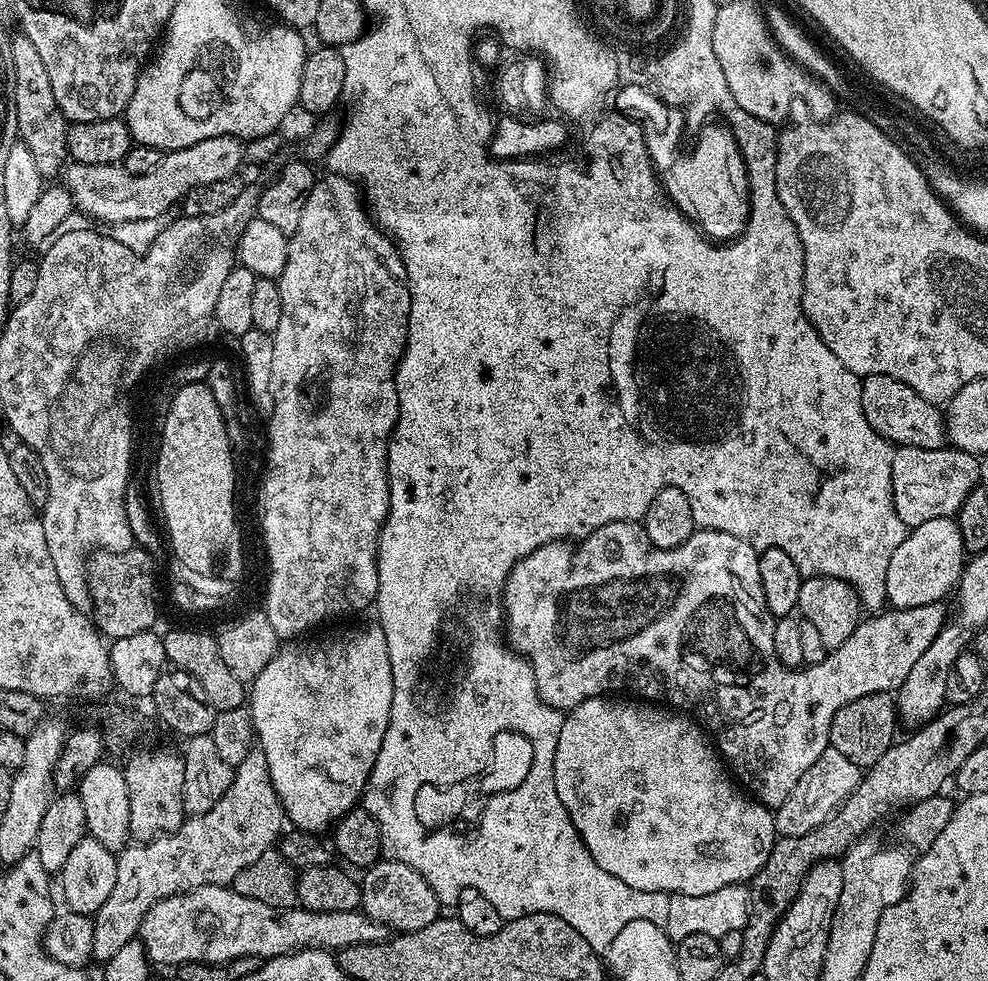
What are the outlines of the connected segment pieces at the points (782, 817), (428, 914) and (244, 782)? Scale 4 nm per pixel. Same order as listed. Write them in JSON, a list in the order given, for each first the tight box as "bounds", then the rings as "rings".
[{"bounds":[775,746,861,836],"rings":[[[830,746],[820,755],[818,762],[814,762],[814,766],[798,778],[798,786],[790,790],[790,798],[775,809],[777,833],[780,836],[810,834],[810,830],[822,826],[822,822],[826,822],[844,805],[846,798],[850,798],[850,794],[860,785],[861,779],[861,768],[850,762],[846,754],[838,754],[838,750]]]},{"bounds":[360,859,441,934],"rings":[[[379,859],[363,873],[360,880],[360,908],[374,922],[385,924],[396,934],[422,930],[441,915],[439,898],[430,890],[426,878],[418,870],[410,870],[397,860]]]},{"bounds":[93,746,286,962],"rings":[[[259,746],[253,747],[250,754],[241,764],[235,765],[230,782],[230,790],[214,802],[210,810],[201,816],[188,816],[178,831],[168,836],[160,836],[156,840],[136,842],[119,853],[116,858],[118,878],[114,878],[114,890],[110,890],[110,898],[102,902],[102,906],[94,914],[94,950],[93,957],[100,962],[107,962],[126,946],[126,942],[137,939],[146,914],[157,902],[207,884],[231,885],[235,876],[242,874],[250,862],[255,862],[267,848],[279,841],[286,828],[284,807],[274,790],[274,782],[270,782],[270,766],[266,766],[266,754]]]}]

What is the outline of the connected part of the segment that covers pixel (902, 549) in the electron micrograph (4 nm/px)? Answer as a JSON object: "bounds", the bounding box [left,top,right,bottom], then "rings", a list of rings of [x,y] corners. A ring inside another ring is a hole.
{"bounds":[884,516,966,608],"rings":[[[950,516],[930,518],[909,531],[908,537],[890,554],[890,566],[886,569],[884,595],[892,608],[913,608],[927,604],[939,604],[960,582],[964,573],[966,553],[960,527]]]}

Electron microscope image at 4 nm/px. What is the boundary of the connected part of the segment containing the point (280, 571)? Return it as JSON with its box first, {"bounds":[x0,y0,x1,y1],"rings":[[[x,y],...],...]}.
{"bounds":[260,174,410,642],"rings":[[[328,174],[317,179],[314,190],[310,190],[310,198],[306,198],[306,206],[302,209],[302,218],[298,221],[298,230],[291,233],[288,242],[288,262],[282,272],[278,283],[282,294],[282,322],[278,322],[278,330],[272,336],[274,346],[274,366],[272,367],[272,387],[276,397],[276,405],[272,411],[270,419],[267,421],[268,434],[266,433],[266,449],[268,448],[268,469],[264,472],[264,485],[260,488],[260,496],[264,499],[264,517],[260,524],[264,527],[264,548],[268,551],[268,597],[262,604],[263,611],[268,613],[270,626],[274,626],[274,634],[280,637],[281,641],[292,642],[303,637],[311,628],[316,628],[319,624],[324,624],[327,620],[336,620],[339,616],[348,616],[351,612],[360,612],[363,608],[373,607],[376,595],[378,594],[378,562],[376,561],[376,551],[380,541],[380,531],[384,525],[384,519],[388,517],[388,507],[390,506],[390,486],[388,485],[388,439],[392,437],[392,431],[396,425],[396,419],[400,417],[400,407],[398,406],[398,390],[396,389],[396,368],[400,365],[400,359],[404,356],[404,347],[408,341],[408,315],[410,314],[410,294],[408,293],[408,275],[404,272],[404,259],[400,256],[400,249],[396,247],[391,236],[385,234],[374,223],[365,201],[362,199],[362,192],[353,181],[345,176]]]}

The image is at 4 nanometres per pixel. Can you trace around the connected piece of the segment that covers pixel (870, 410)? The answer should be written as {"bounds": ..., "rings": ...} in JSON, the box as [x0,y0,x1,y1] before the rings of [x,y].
{"bounds":[862,376,945,450],"rings":[[[889,376],[863,377],[862,414],[866,414],[866,422],[870,422],[870,426],[893,446],[926,450],[945,447],[945,413],[936,408],[939,407],[933,401],[923,400],[917,392],[910,390],[906,382],[898,382]]]}

